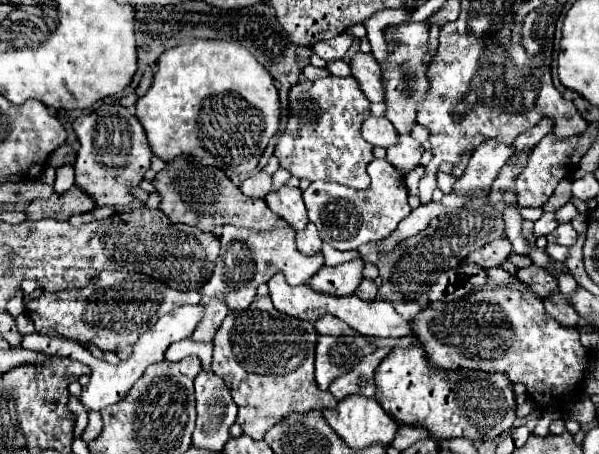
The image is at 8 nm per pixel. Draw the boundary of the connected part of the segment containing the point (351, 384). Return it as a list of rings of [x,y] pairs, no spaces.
[[[379,347],[375,353],[363,357],[363,361],[347,375],[335,379],[329,387],[329,391],[337,397],[343,399],[347,395],[365,395],[365,397],[375,397],[375,381],[373,373],[379,367],[379,363],[389,355],[391,347]]]

